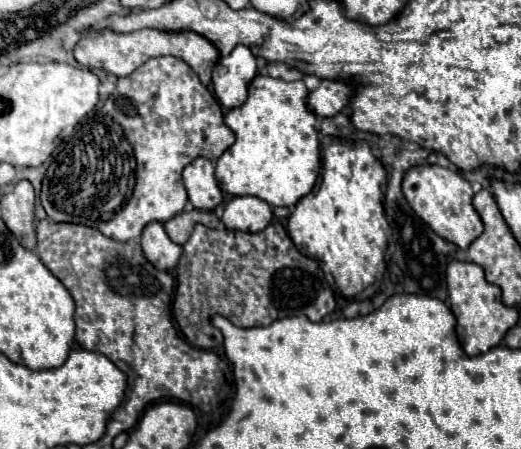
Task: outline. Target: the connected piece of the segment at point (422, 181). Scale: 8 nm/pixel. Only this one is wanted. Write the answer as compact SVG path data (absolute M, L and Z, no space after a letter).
M416 165L404 173L402 191L412 207L412 211L426 223L434 233L442 239L458 245L460 249L468 249L468 245L480 237L484 231L482 219L472 205L474 191L470 183L456 171L440 165Z

